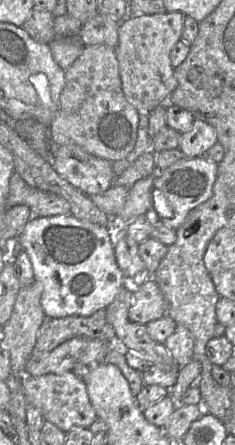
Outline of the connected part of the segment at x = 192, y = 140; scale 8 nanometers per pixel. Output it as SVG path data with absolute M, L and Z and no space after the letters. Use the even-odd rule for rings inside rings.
M195 119L192 129L181 134L179 150L185 158L200 158L216 142L215 129L207 122Z

